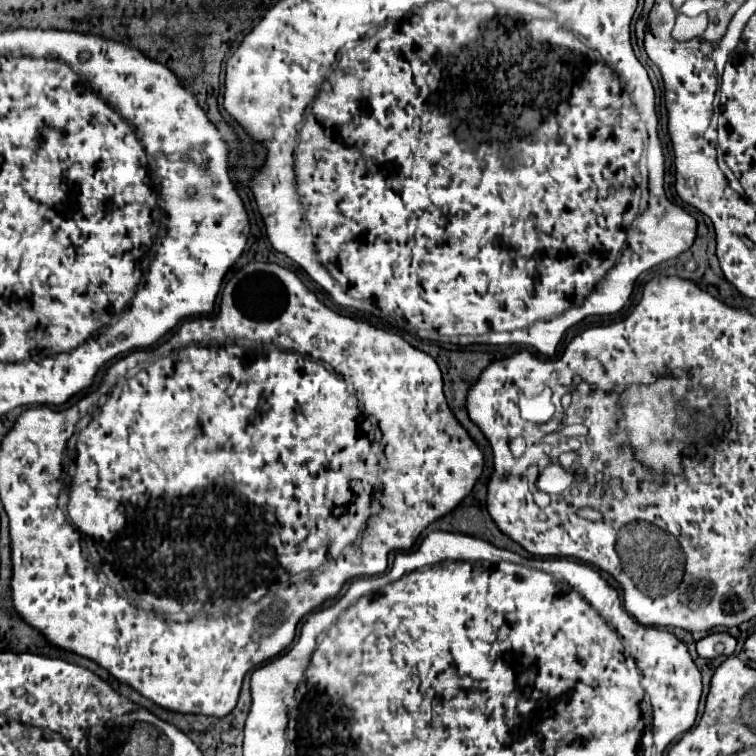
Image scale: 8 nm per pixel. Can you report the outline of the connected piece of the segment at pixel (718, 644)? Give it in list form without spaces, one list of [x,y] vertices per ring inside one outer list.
[[[726,632],[708,634],[698,642],[698,654],[704,658],[728,656],[728,654],[734,654],[734,648],[736,648],[736,640]]]

